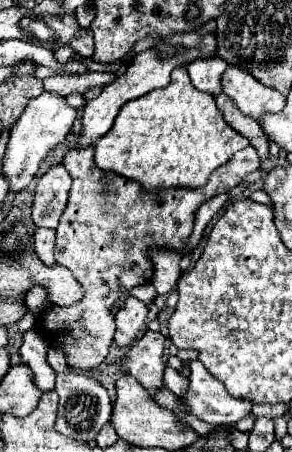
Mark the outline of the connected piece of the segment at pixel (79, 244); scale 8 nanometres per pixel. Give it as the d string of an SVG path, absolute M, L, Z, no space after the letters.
M248 146L234 154L230 162L220 166L208 180L208 184L200 188L166 188L166 190L152 190L146 192L140 182L134 182L130 178L122 178L118 174L110 174L104 170L98 170L94 164L94 148L86 150L72 150L64 156L64 166L70 172L74 184L70 190L70 198L66 204L66 210L60 218L60 224L56 228L56 262L70 268L74 278L84 286L84 298L80 302L74 302L72 306L54 306L52 302L46 302L44 310L36 316L36 332L50 342L50 346L60 348L66 356L68 366L72 368L96 368L108 354L108 348L112 344L114 336L114 316L110 312L112 304L128 290L136 286L150 284L150 278L154 274L152 264L152 252L154 248L164 248L178 252L182 256L188 256L190 250L186 250L190 234L194 230L194 216L196 210L210 198L228 192L230 188L238 186L244 176L260 168L258 152Z

